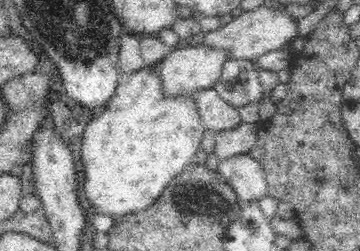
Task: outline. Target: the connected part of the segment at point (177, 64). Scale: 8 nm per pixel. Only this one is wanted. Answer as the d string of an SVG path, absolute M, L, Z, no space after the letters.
M198 39L197 42L188 45L188 47L176 46L171 48L157 69L166 92L174 92L174 94L178 92L197 93L216 85L222 71L224 71L224 63L228 60L230 60L230 50L228 48L217 48Z

